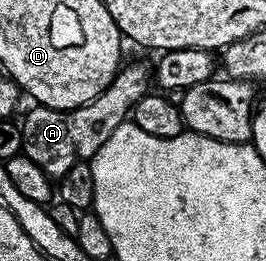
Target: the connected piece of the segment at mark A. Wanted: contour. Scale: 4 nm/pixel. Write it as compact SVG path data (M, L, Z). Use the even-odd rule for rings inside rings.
M129 64L118 71L116 78L87 106L79 106L71 110L55 110L54 108L42 108L33 106L26 114L25 120L20 121L23 130L22 153L39 170L43 170L51 178L60 178L71 170L71 166L82 162L92 161L93 156L115 134L115 130L130 119L135 102L139 98L150 95L151 92L151 68L145 64Z

